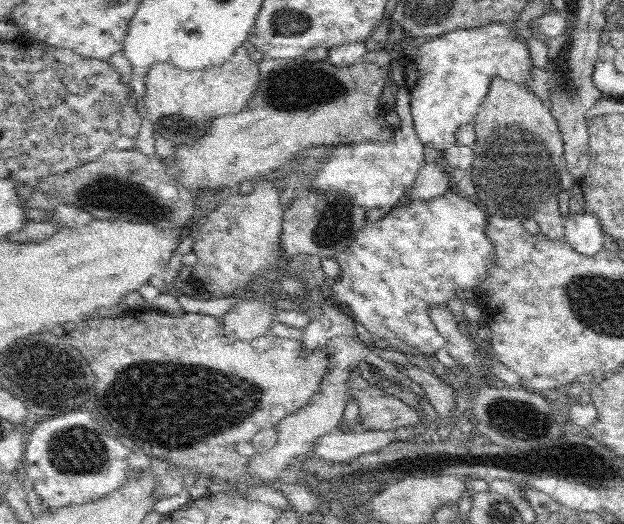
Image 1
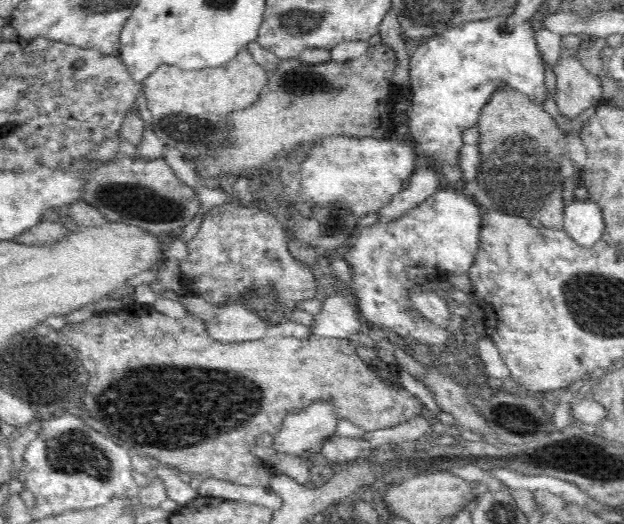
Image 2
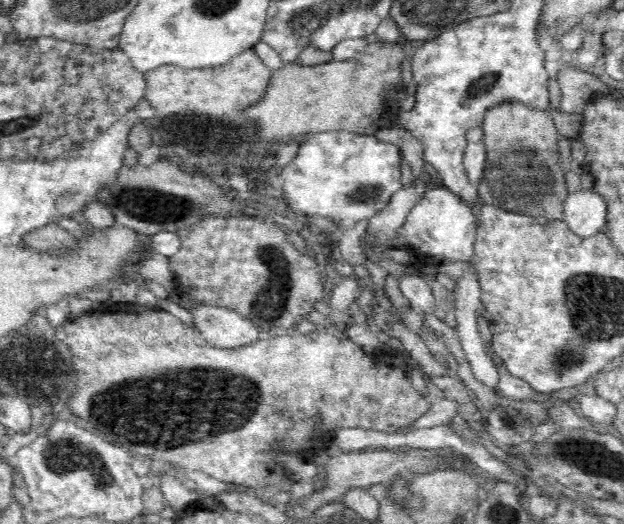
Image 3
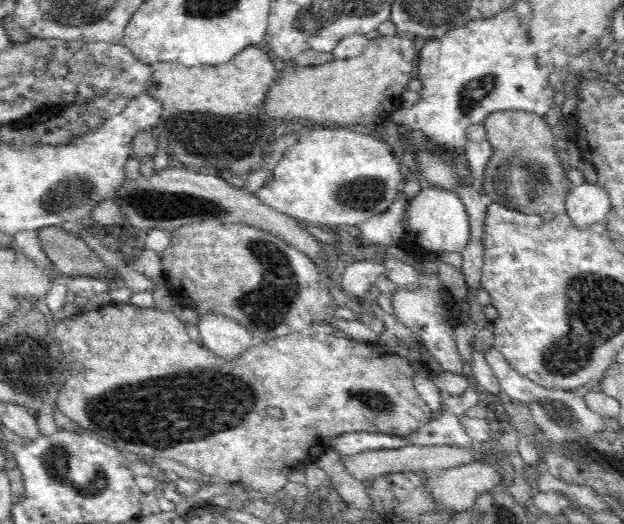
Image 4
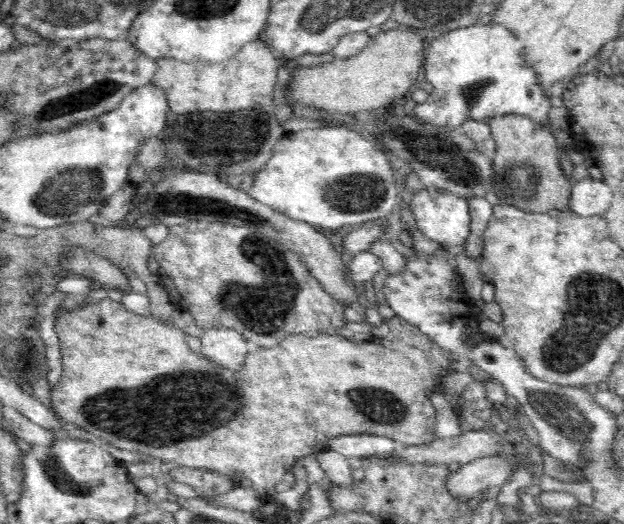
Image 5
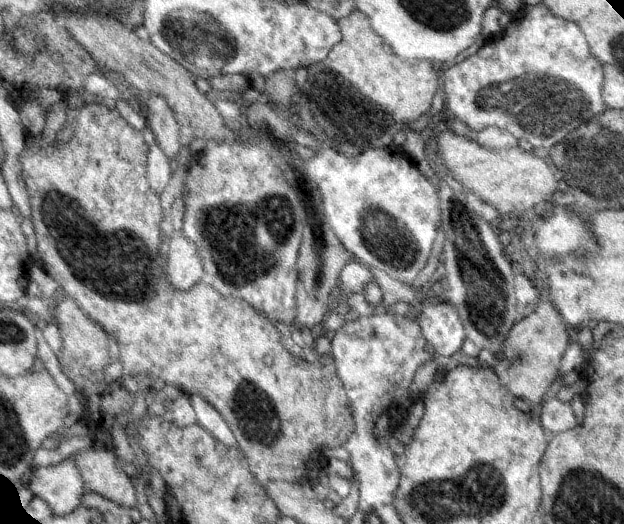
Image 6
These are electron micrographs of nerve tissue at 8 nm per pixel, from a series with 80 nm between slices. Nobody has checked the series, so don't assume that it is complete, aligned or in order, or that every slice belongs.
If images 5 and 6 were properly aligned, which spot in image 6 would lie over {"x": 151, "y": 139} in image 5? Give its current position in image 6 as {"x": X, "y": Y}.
{"x": 289, "y": 61}

